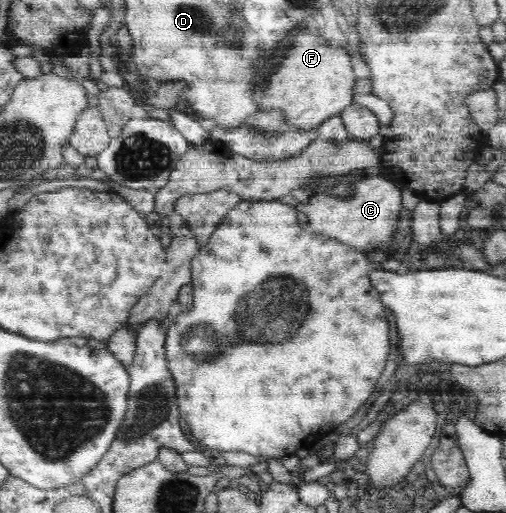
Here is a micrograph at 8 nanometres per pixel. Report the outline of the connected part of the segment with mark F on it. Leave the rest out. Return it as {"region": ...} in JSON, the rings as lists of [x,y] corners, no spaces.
{"region":[[[301,30],[293,38],[293,46],[261,92],[260,109],[283,110],[288,126],[295,130],[317,129],[325,119],[341,114],[353,103],[353,87],[356,84],[351,58],[343,50],[332,48],[325,39]]]}

